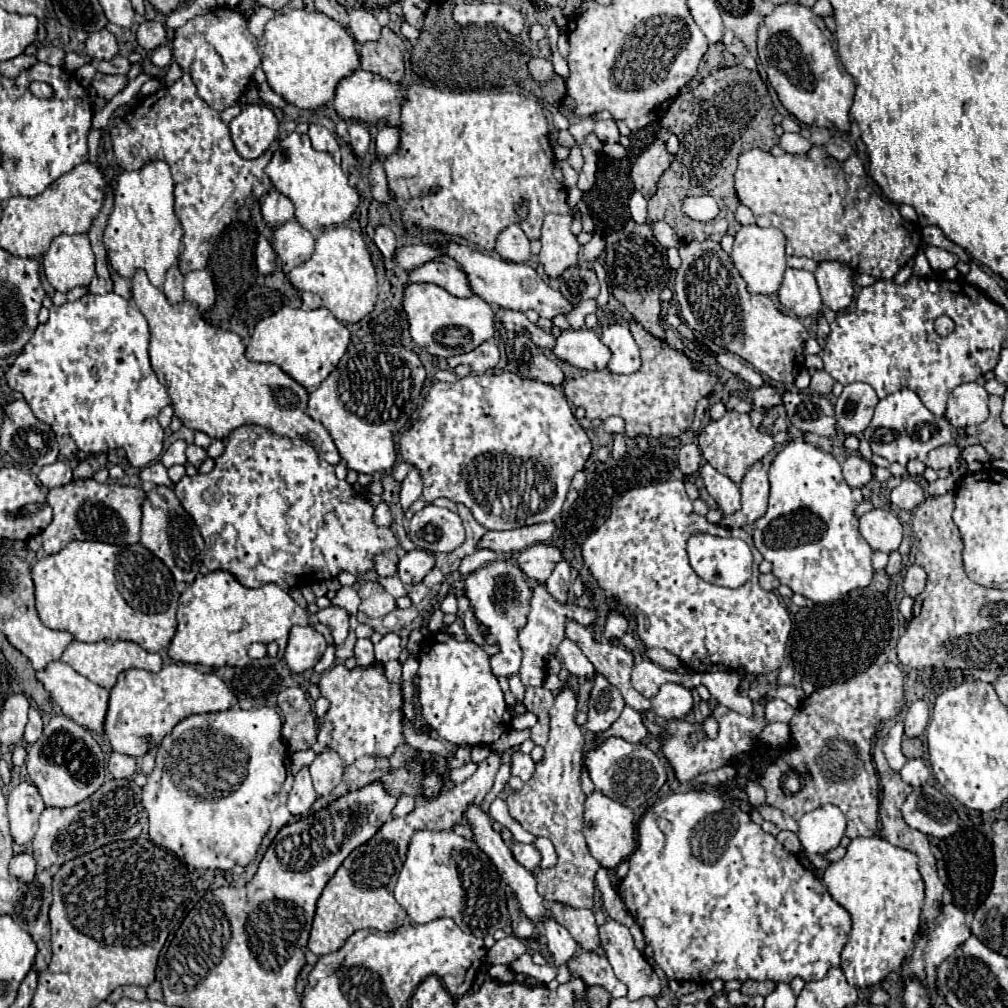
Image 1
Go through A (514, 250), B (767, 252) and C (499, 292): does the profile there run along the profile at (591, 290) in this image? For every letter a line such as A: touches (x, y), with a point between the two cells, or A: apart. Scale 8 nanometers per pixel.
A: apart
B: apart
C: touches (565, 297)

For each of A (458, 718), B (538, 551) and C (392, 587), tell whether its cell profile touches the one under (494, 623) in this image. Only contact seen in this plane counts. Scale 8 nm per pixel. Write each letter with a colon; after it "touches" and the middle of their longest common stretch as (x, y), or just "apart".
A: touches (491, 668)
B: touches (521, 570)
C: apart

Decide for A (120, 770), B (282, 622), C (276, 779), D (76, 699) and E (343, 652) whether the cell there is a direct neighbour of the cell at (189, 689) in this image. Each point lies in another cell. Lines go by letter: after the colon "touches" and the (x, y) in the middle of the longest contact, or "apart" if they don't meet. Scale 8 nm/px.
A: touches (124, 753)
B: touches (184, 662)
C: touches (191, 715)
D: touches (105, 713)
E: apart

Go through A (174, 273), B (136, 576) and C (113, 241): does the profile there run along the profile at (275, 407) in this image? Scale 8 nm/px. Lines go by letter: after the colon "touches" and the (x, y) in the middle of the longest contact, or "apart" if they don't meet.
A: touches (168, 298)
B: apart
C: touches (147, 276)

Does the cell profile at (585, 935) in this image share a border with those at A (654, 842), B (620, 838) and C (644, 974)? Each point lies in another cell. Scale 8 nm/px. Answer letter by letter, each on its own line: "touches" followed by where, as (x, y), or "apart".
A: apart
B: apart
C: touches (599, 938)

